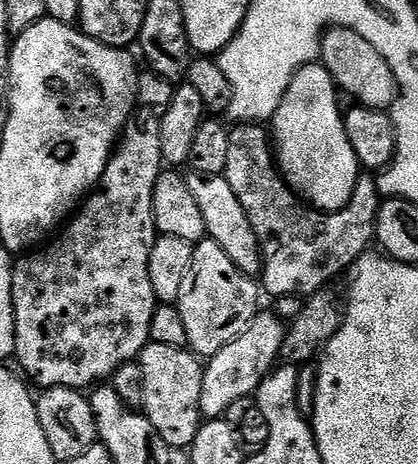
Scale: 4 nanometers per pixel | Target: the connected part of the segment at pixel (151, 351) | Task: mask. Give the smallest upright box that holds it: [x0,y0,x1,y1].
[137,342,205,448]

